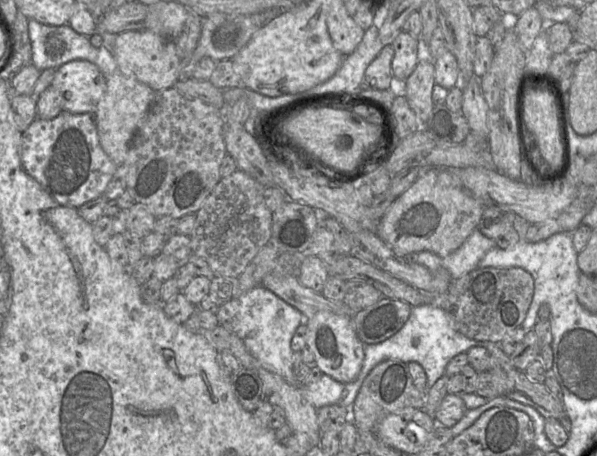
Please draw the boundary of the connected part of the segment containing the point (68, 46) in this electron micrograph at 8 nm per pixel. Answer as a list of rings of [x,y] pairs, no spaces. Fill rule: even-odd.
[[[29,20],[28,32],[32,46],[31,63],[40,71],[48,68],[57,69],[74,60],[86,60],[95,64],[106,77],[118,71],[115,57],[110,51],[103,46],[94,47],[90,43],[89,37],[77,33],[68,24],[51,26],[36,20]]]

